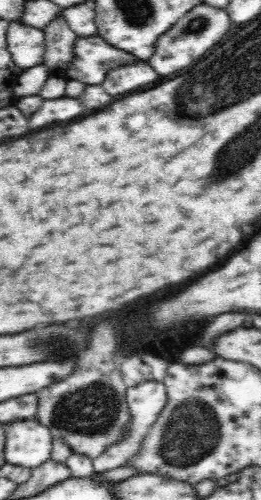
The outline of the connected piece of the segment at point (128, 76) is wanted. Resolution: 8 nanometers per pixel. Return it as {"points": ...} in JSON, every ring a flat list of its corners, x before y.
{"points":[[135,62,129,66,111,68,111,74,107,74,103,88,111,96,119,96,119,94,143,90,157,80,159,80,159,76,155,74,155,70,151,66,147,66,145,62]]}

